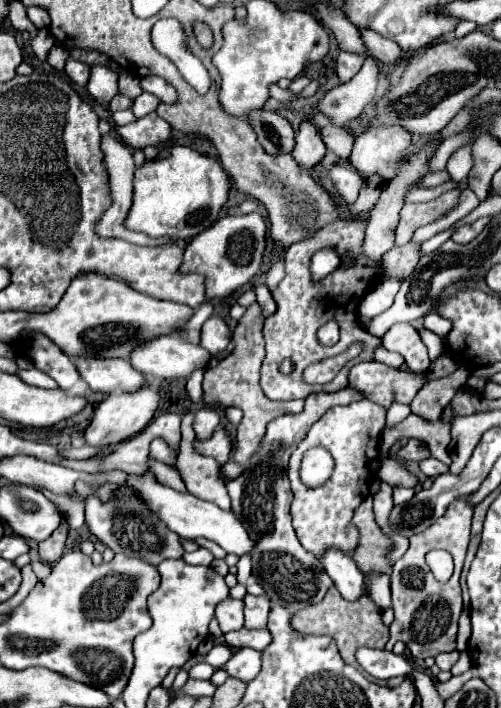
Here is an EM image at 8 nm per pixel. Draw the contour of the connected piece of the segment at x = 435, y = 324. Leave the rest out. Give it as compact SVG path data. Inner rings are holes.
M430 312L430 314L424 318L424 326L426 326L428 330L432 330L434 334L438 334L438 336L442 338L444 346L448 346L448 334L450 334L450 330L452 330L452 322L450 322L450 320L442 318L438 312Z

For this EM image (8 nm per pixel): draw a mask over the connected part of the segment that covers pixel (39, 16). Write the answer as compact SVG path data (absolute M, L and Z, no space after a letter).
M30 6L30 8L28 8L28 18L34 22L36 28L48 28L48 26L50 26L50 16L48 16L48 12L44 12L42 8Z

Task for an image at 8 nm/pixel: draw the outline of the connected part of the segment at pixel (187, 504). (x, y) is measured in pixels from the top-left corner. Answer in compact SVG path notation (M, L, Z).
M152 474L128 476L126 484L136 488L140 492L140 496L144 496L144 500L150 500L148 504L152 504L152 508L156 508L156 512L160 512L160 520L164 520L168 524L168 528L172 528L172 532L180 534L186 540L208 538L208 540L214 540L218 546L222 546L228 554L236 554L236 556L250 554L256 546L256 542L248 536L246 528L234 516L232 510L222 510L214 502L200 500L200 498L192 496L190 492L176 492L176 490L156 482L156 478Z

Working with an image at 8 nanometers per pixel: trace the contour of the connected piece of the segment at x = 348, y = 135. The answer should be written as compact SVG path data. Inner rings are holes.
M314 114L312 122L320 128L326 148L332 150L342 160L348 160L354 144L354 132L348 126L334 126L330 118L326 118L324 114Z

